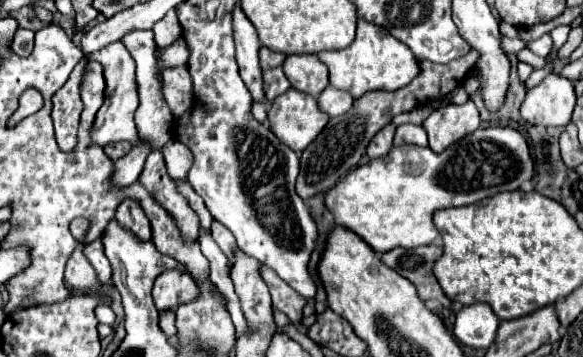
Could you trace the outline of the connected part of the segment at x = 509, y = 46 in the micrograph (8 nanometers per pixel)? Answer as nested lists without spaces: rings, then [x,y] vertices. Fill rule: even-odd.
[[[504,36],[501,46],[503,46],[503,50],[509,54],[509,58],[515,60],[515,54],[527,47],[527,44],[519,38],[508,38]]]

